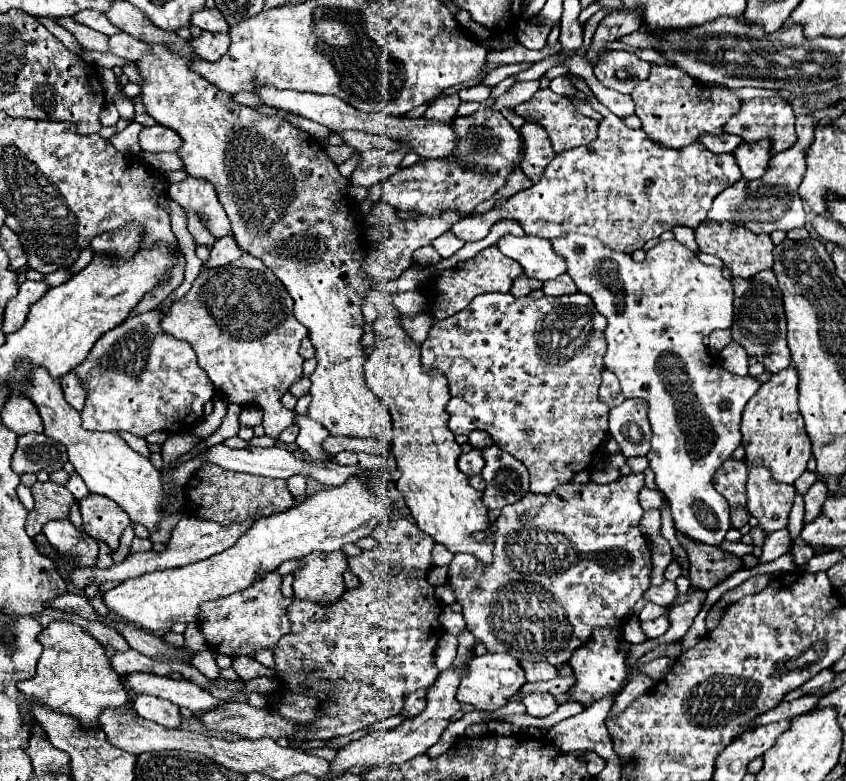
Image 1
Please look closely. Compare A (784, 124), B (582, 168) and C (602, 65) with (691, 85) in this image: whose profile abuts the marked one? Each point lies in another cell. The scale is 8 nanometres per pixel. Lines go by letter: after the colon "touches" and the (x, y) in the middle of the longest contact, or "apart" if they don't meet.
A: touches (731, 116)
B: touches (662, 143)
C: touches (643, 80)

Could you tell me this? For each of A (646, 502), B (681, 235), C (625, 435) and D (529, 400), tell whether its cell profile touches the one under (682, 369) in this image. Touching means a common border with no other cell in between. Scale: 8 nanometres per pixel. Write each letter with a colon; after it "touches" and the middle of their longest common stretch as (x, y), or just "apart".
A: touches (662, 496)
B: touches (685, 245)
C: touches (647, 419)
D: touches (606, 323)

